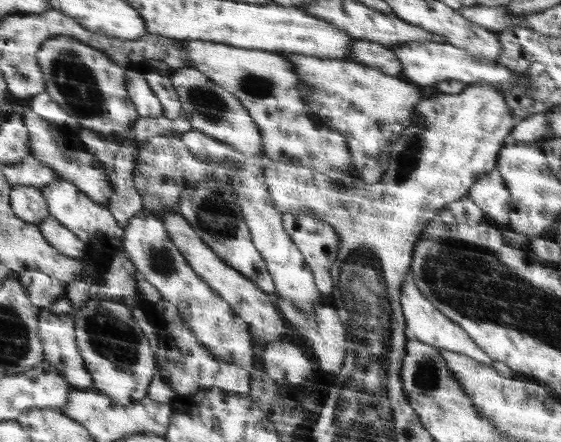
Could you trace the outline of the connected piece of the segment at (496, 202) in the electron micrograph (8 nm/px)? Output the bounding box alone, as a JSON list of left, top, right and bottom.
[469,168,513,226]

